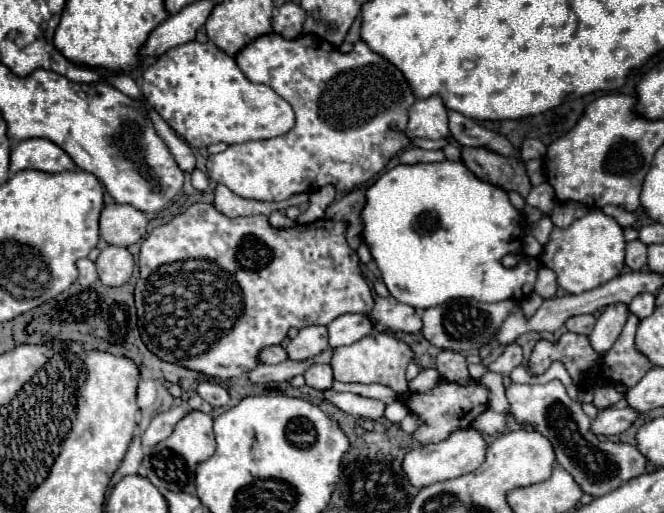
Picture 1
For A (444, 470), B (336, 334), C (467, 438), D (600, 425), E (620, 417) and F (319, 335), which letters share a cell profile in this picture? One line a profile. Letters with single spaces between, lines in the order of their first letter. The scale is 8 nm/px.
A C
B
D E
F

